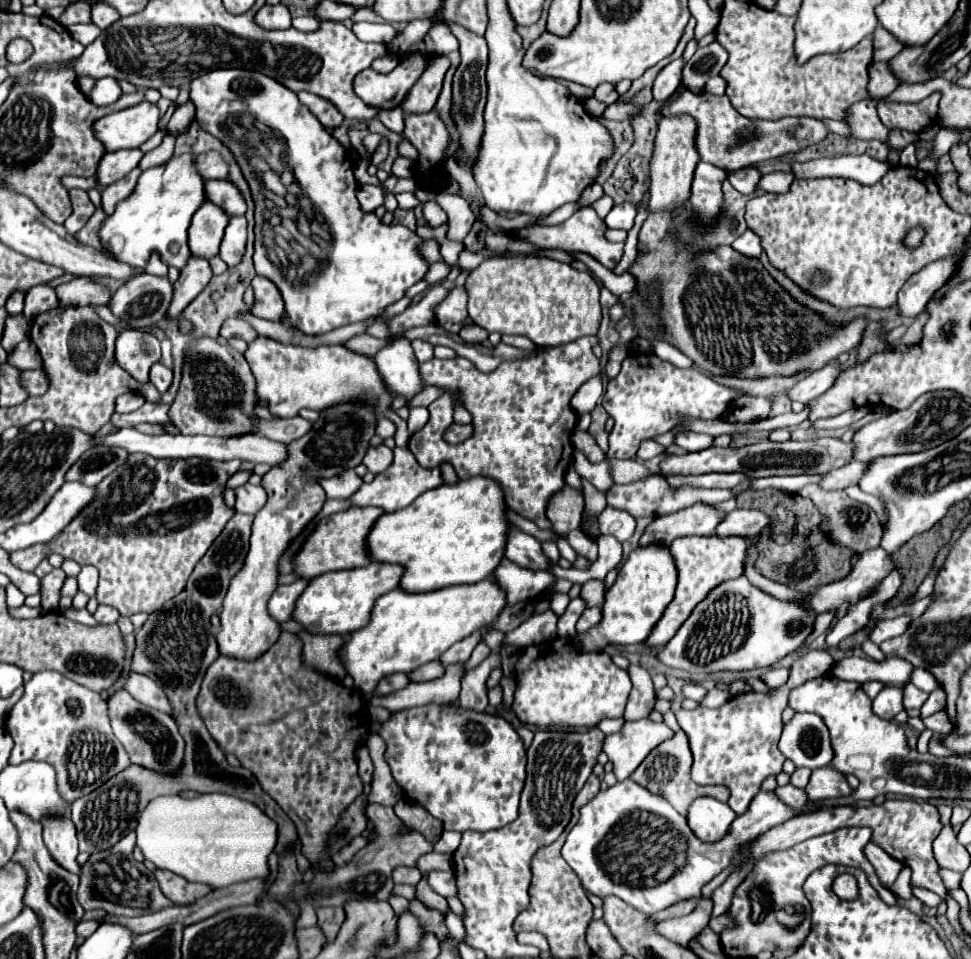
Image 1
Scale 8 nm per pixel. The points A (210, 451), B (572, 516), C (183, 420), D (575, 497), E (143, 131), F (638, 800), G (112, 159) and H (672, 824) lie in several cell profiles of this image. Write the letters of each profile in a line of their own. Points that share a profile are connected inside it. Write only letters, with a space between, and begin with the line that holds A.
A
B D
C
E
F H
G

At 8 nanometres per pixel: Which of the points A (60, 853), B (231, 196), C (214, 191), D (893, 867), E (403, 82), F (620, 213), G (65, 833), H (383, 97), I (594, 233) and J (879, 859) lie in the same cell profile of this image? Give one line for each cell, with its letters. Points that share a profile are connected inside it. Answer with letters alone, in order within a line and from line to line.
A G
B C
D J
E H
F
I

